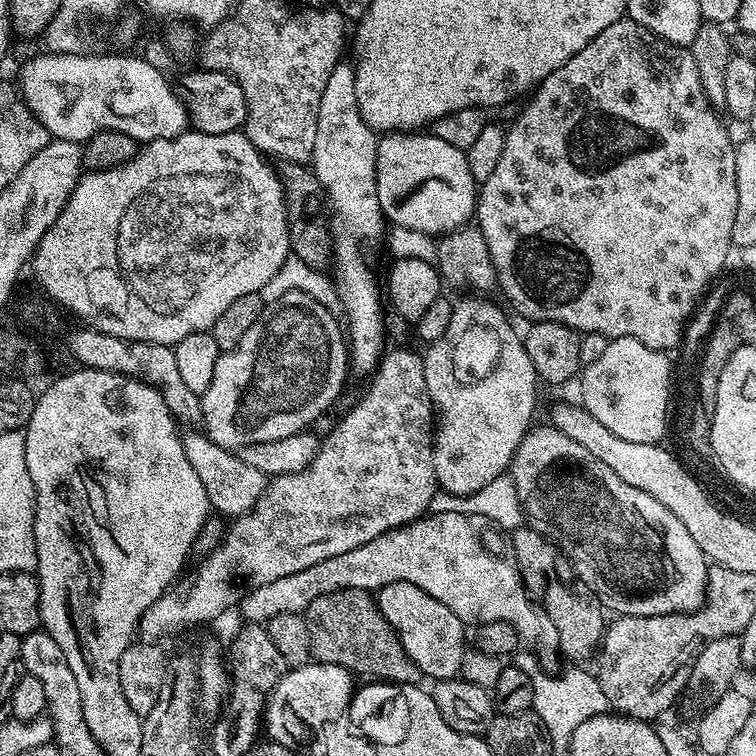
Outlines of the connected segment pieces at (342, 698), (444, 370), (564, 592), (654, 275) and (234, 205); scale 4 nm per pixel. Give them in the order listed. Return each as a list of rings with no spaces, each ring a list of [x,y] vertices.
[[[309,662],[300,668],[288,668],[284,676],[268,693],[268,702],[262,717],[271,743],[295,749],[307,734],[308,728],[323,726],[334,713],[340,712],[345,701],[354,695],[354,677],[345,668],[333,664]]]
[[[464,298],[468,300],[456,300],[450,326],[446,329],[446,334],[438,338],[433,344],[427,345],[423,349],[424,373],[426,374],[426,390],[432,399],[432,410],[434,413],[434,439],[432,441],[432,453],[434,454],[434,474],[436,475],[437,485],[443,491],[449,492],[452,496],[463,496],[465,498],[473,496],[482,486],[494,482],[494,478],[505,475],[511,469],[512,459],[522,442],[522,438],[530,430],[533,423],[532,415],[536,412],[536,384],[538,377],[534,370],[534,362],[530,362],[530,354],[526,354],[524,341],[521,333],[512,329],[510,321],[504,317],[503,312],[494,304],[488,301],[488,298]]]
[[[560,558],[556,562],[556,570],[554,573],[549,568],[538,568],[538,594],[540,594],[540,605],[543,608],[545,614],[550,618],[552,624],[554,624],[554,628],[556,628],[556,632],[558,633],[559,640],[559,651],[562,654],[566,654],[572,662],[584,662],[580,660],[586,660],[591,655],[592,657],[597,653],[601,642],[603,641],[604,629],[606,627],[606,619],[604,620],[604,616],[606,617],[606,612],[601,604],[600,600],[597,599],[595,595],[589,592],[581,592],[582,594],[578,594],[576,591],[568,588],[566,585],[560,582],[552,582],[550,581],[546,584],[546,581],[554,575],[558,578],[566,578],[571,577],[571,565],[562,558]]]
[[[625,18],[614,22],[614,26],[606,26],[606,30],[602,30],[602,34],[598,34],[598,38],[594,38],[594,42],[582,46],[582,50],[578,50],[578,54],[574,54],[574,58],[570,58],[565,64],[558,66],[558,70],[551,72],[535,91],[531,93],[530,99],[532,101],[521,110],[520,117],[512,125],[507,125],[504,133],[506,146],[502,150],[502,159],[498,161],[496,169],[491,172],[490,178],[486,178],[486,182],[479,185],[476,197],[474,220],[486,238],[486,246],[490,250],[490,258],[496,271],[496,283],[499,291],[504,291],[504,296],[512,303],[513,310],[518,315],[525,316],[525,321],[545,320],[546,322],[562,322],[566,326],[570,326],[575,332],[581,334],[593,332],[594,334],[602,334],[609,338],[629,336],[646,346],[656,348],[659,352],[667,353],[669,351],[668,348],[674,347],[676,343],[680,344],[685,339],[685,328],[688,327],[694,309],[697,307],[698,301],[696,299],[699,298],[700,291],[719,274],[720,267],[728,260],[728,251],[733,251],[732,231],[734,230],[734,214],[738,214],[736,144],[734,139],[732,140],[731,134],[728,133],[727,126],[720,121],[721,113],[719,111],[716,113],[712,109],[715,108],[713,101],[708,100],[702,90],[702,81],[698,78],[698,66],[694,66],[694,58],[691,51],[688,48],[680,48],[676,44],[666,42],[662,38],[655,36],[650,30],[646,30],[632,20]]]
[[[189,130],[173,140],[149,140],[130,162],[118,168],[81,175],[68,205],[60,211],[54,226],[46,230],[42,242],[37,246],[36,254],[30,261],[31,271],[36,271],[40,288],[50,299],[57,300],[66,311],[73,312],[80,319],[77,321],[87,327],[97,328],[102,334],[114,334],[114,338],[134,342],[174,346],[190,334],[207,332],[236,299],[243,298],[245,294],[263,293],[264,287],[275,281],[278,270],[282,270],[282,262],[286,262],[290,254],[284,191],[277,169],[271,168],[267,162],[243,131],[215,136]]]

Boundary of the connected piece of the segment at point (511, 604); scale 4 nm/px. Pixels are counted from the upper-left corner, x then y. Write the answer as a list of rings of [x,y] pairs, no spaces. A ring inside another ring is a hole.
[[[463,511],[425,515],[358,546],[358,550],[346,550],[346,554],[338,554],[338,558],[326,558],[326,562],[314,562],[314,566],[298,570],[298,574],[286,574],[286,578],[266,582],[266,586],[258,586],[244,597],[242,609],[248,619],[245,621],[260,626],[278,614],[303,614],[314,598],[322,598],[322,594],[337,592],[340,588],[375,594],[382,586],[390,586],[390,582],[410,582],[418,586],[418,590],[426,590],[426,594],[438,598],[438,602],[465,625],[510,622],[516,629],[523,629],[523,612],[530,600],[520,573],[511,563],[508,565],[484,549],[471,524],[473,521],[464,515]]]

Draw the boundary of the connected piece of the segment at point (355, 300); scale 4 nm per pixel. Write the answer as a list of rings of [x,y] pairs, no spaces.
[[[341,62],[334,66],[326,90],[322,90],[322,102],[318,102],[318,134],[314,134],[314,150],[310,167],[322,182],[327,203],[330,205],[330,231],[332,233],[332,260],[336,264],[334,283],[340,296],[339,307],[344,308],[346,322],[346,345],[353,361],[362,367],[374,370],[380,365],[380,358],[386,351],[384,344],[384,308],[382,303],[382,284],[376,281],[376,272],[368,261],[368,247],[381,243],[386,232],[384,211],[378,202],[376,189],[376,142],[377,133],[365,122],[358,110],[358,94],[354,94],[355,67],[351,63]]]

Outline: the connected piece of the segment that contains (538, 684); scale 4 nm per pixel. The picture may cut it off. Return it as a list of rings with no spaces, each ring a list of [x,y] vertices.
[[[523,652],[517,655],[516,666],[527,674],[534,685],[532,710],[543,725],[549,745],[555,753],[562,754],[565,751],[574,730],[586,718],[603,715],[609,711],[608,699],[602,692],[599,677],[595,673],[590,674],[580,669],[583,667],[572,666],[568,672],[560,676],[552,676],[540,668],[534,655]]]

